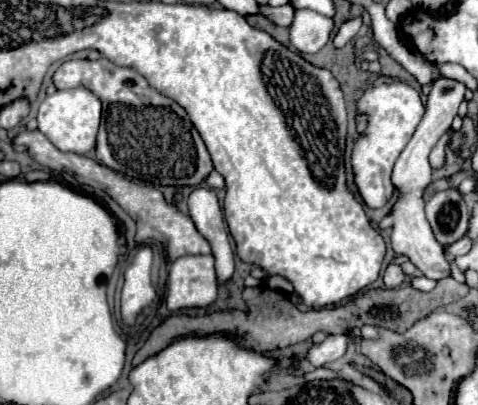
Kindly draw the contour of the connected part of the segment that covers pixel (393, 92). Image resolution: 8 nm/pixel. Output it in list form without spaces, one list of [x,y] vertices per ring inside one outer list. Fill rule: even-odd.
[[[393,81],[389,85],[381,83],[377,87],[365,89],[365,95],[361,95],[357,107],[359,111],[369,115],[369,125],[361,133],[353,149],[355,183],[359,187],[363,201],[369,207],[377,209],[383,207],[395,191],[395,187],[391,185],[391,169],[423,117],[423,101],[419,99],[419,93],[413,87]]]

